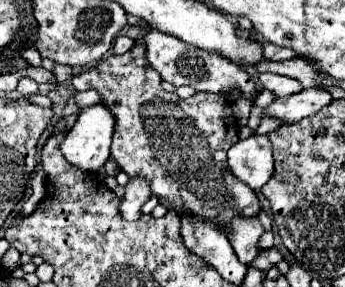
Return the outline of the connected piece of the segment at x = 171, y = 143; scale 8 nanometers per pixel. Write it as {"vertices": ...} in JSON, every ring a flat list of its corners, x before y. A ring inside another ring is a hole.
{"vertices":[[146,25,142,35,136,39,136,45,130,49,130,53,124,55,112,55,106,61,98,63,94,69,84,71,76,77,72,77,72,85,76,91,86,91,86,89,96,89,102,95,102,103,108,105,116,119,116,129,114,129,114,139,112,139,112,157,120,165,120,169,130,175,130,177,144,177,152,193,160,197,160,203,164,207,174,207,178,213,180,211,192,211,206,221,216,223,220,229,224,229,224,223,232,219,232,215,256,215,260,209,256,193,238,181,230,167,224,163,226,161,226,151,232,147,238,137,236,137,236,117,232,113,232,105,228,99,222,99,216,93,196,93,194,97,180,99,174,93,166,93,162,89,162,79,152,65,146,61,146,33,152,27]]}

